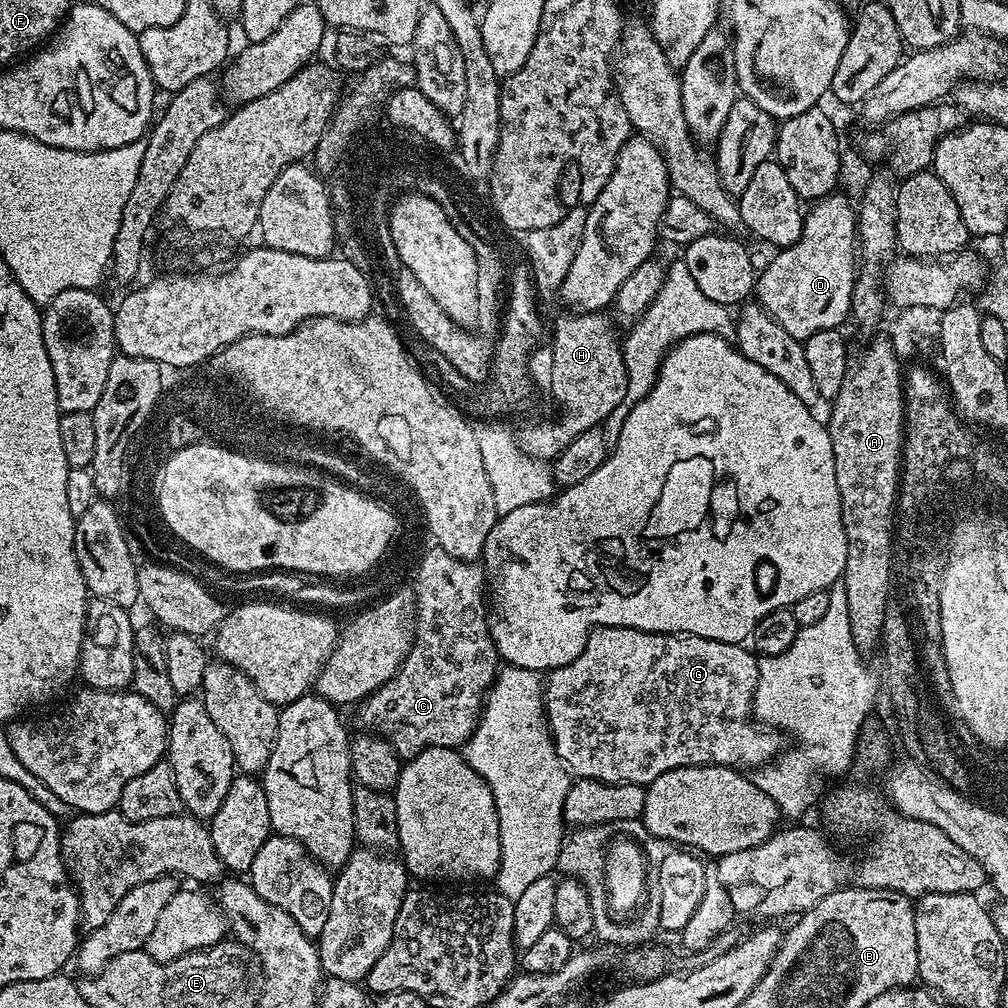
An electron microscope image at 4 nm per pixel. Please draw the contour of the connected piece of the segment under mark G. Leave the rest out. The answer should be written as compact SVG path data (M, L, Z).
M595 627L592 633L588 636L586 646L582 650L578 658L574 658L574 662L570 662L566 666L561 668L554 668L551 672L547 673L546 683L544 685L544 715L548 718L548 729L552 732L552 741L556 747L556 753L561 762L563 762L565 768L573 777L581 780L601 780L607 784L639 784L641 786L647 786L654 782L654 778L658 778L658 774L666 774L666 770L678 770L679 768L685 768L686 766L706 766L707 764L717 764L718 766L726 766L727 768L735 768L737 770L759 770L764 767L765 764L775 761L777 757L785 751L786 741L785 733L767 726L761 726L759 723L754 722L754 713L752 710L752 699L756 693L756 687L760 681L760 675L758 674L758 666L760 665L757 653L749 650L743 643L731 644L730 642L714 642L713 640L707 640L706 638L698 638L697 636L686 636L683 634L677 634L675 632L643 632L642 630L634 630L633 628L598 628Z

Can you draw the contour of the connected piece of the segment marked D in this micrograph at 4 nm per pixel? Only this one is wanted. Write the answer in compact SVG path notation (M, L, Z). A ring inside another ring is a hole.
M841 194L824 196L807 209L801 237L788 248L779 249L776 257L757 275L755 299L780 323L782 330L801 342L818 330L840 328L852 311L852 291L858 271L858 212Z

